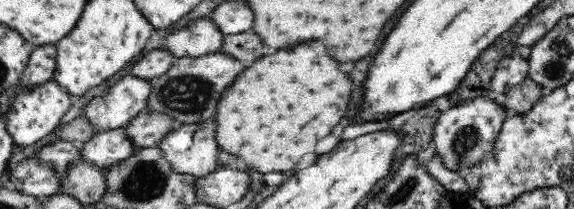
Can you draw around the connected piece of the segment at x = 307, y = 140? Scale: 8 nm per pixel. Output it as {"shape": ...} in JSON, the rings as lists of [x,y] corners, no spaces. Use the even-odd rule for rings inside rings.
{"shape":[[[321,43],[281,49],[241,71],[235,81],[221,93],[215,113],[215,141],[223,153],[241,157],[247,169],[257,173],[289,171],[297,165],[301,155],[311,153],[315,143],[331,133],[333,125],[347,109],[349,91],[351,81],[337,69],[337,63],[327,57],[327,51]]]}

